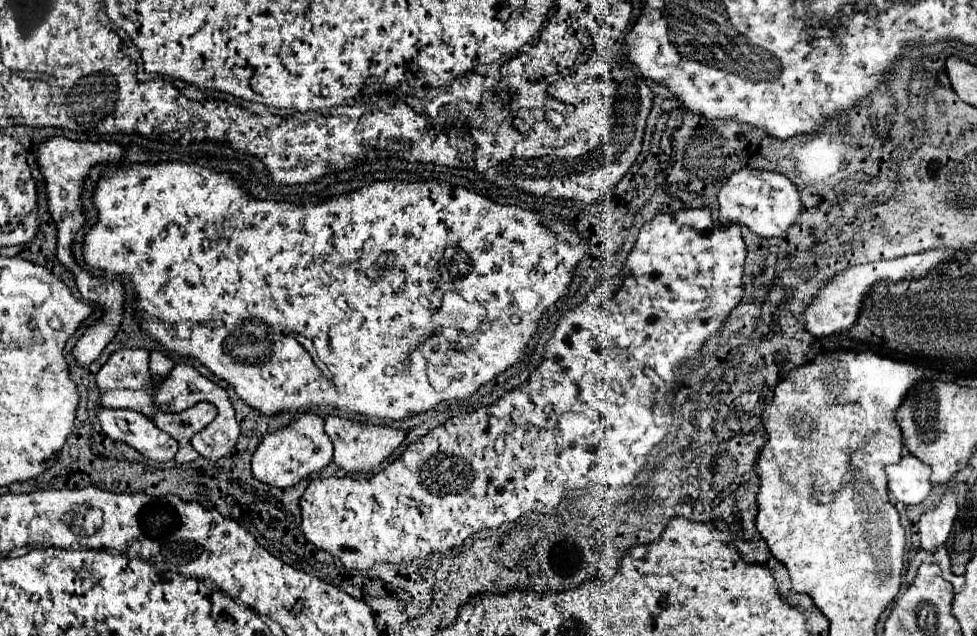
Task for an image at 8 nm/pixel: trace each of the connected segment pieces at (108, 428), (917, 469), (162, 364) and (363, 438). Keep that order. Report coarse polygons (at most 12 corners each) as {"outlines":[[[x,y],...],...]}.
{"outlines":[[[96,406],[102,432],[168,462],[176,440],[134,410]],[[912,454],[886,468],[898,502],[922,504],[930,468]],[[160,351],[150,354],[149,366],[156,380],[172,370],[174,362]],[[328,416],[334,464],[378,468],[406,438],[396,428]]]}

